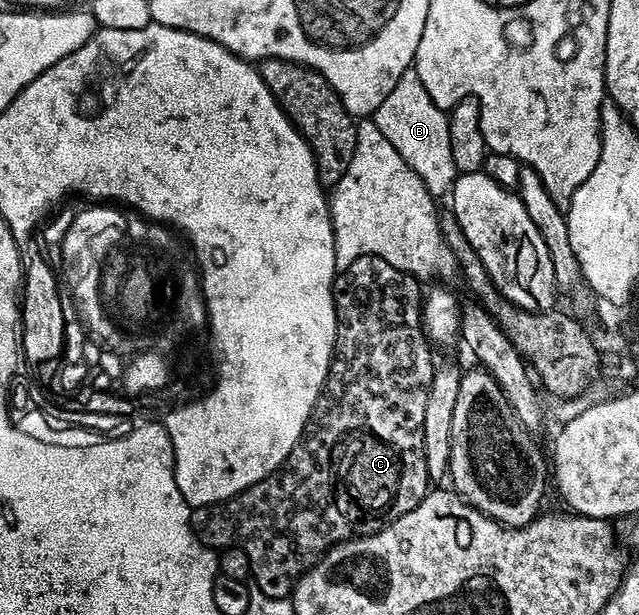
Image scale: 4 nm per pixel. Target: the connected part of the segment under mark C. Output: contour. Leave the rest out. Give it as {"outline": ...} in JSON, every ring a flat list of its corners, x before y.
{"outline":[[365,254,352,260,352,264,348,264,348,268,337,275,334,284,332,305,336,308,336,316,338,317,334,358,330,362,330,371,326,382,322,385,322,394,314,406,314,411,310,414,310,421,306,424,302,441,297,442,294,451,283,460,281,466,277,470,273,470,264,480,252,484,225,505,215,504,193,511,194,533,201,541,211,547,221,547,227,541,227,539,225,540,226,526,230,529,230,534,234,537,231,539,241,546,244,552,248,552,253,581,258,581,255,582,257,589,262,590,266,598,289,599,294,592,295,579,305,574,311,565,317,562,331,546,335,546,338,542,347,542,350,538,361,538,362,535,372,534,375,530,383,530,400,516,404,516,404,512,412,512,412,508,416,508,416,504,420,504,420,500,428,492,432,479,426,471,426,461,424,460,424,407,428,405,428,388,432,384,436,361,434,361,433,352,430,351,432,343,424,329,424,293,422,294,422,290,418,286,421,286,419,279,400,272,400,268,392,268,392,264,388,264,388,260,384,260,380,256]]}

